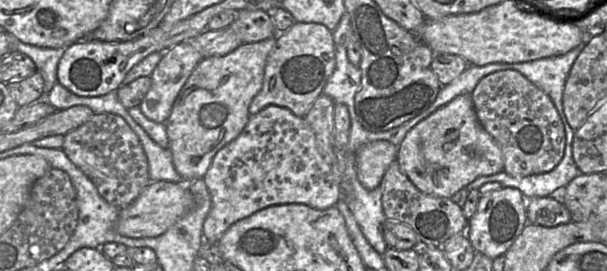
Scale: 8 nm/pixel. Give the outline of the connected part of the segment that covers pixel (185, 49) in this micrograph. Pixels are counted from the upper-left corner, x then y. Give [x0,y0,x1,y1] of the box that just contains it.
[138,40,202,123]

